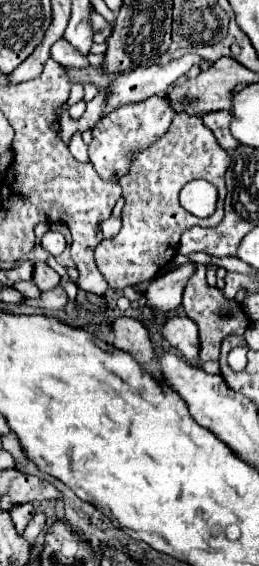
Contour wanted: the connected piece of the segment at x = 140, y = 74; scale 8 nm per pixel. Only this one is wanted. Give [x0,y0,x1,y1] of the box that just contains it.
[103,52,203,114]

